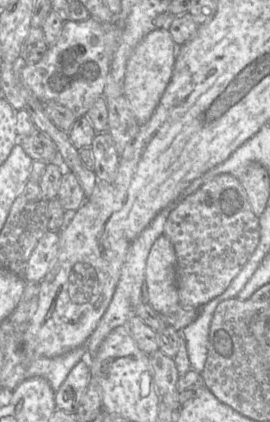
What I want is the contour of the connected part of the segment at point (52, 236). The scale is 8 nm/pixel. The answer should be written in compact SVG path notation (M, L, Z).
M48 231L37 243L27 263L25 280L39 283L49 271L59 249L59 231Z

